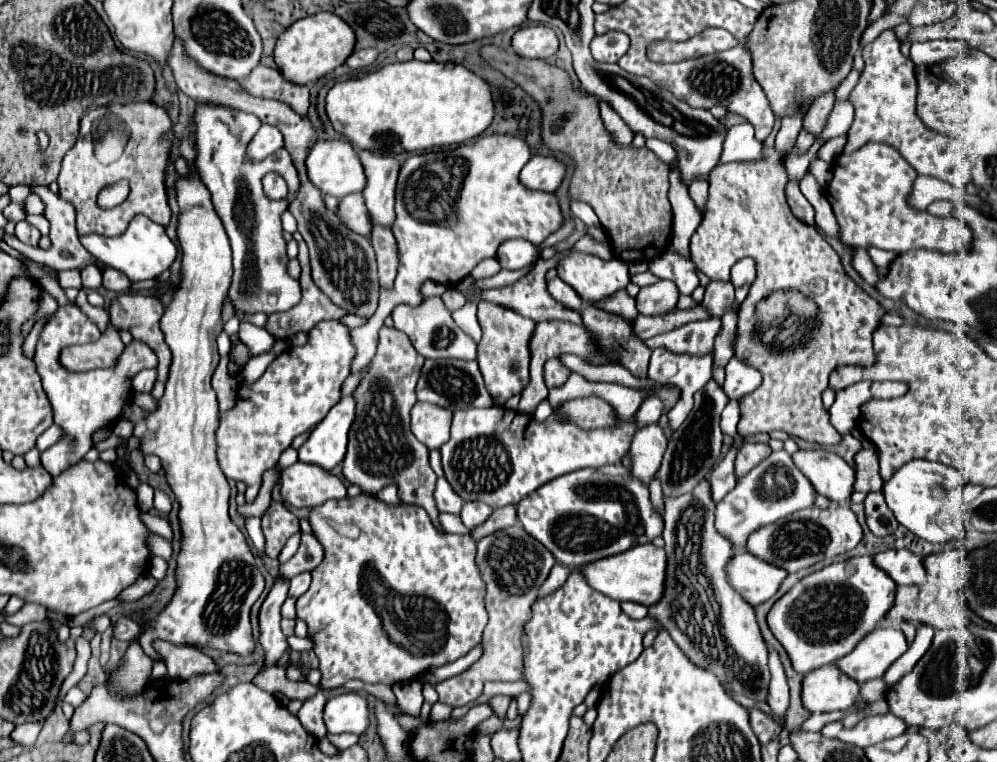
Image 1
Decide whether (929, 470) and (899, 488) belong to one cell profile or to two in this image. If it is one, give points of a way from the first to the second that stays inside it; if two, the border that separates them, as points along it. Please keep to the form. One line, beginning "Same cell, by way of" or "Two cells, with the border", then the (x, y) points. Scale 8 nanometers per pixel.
Same cell, by way of (914, 467), (901, 490)

